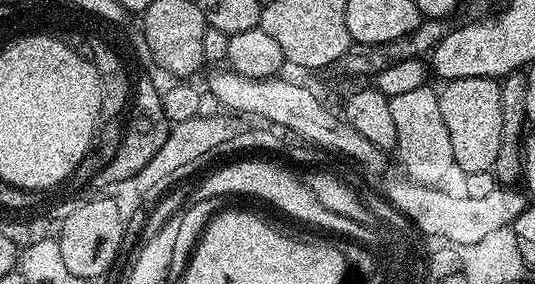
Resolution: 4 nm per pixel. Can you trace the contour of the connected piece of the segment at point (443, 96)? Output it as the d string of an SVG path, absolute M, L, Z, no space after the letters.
M485 77L453 79L447 88L439 91L441 117L445 117L445 129L449 129L449 142L453 145L455 166L464 176L491 171L497 161L497 149L501 149L501 89L500 80Z

